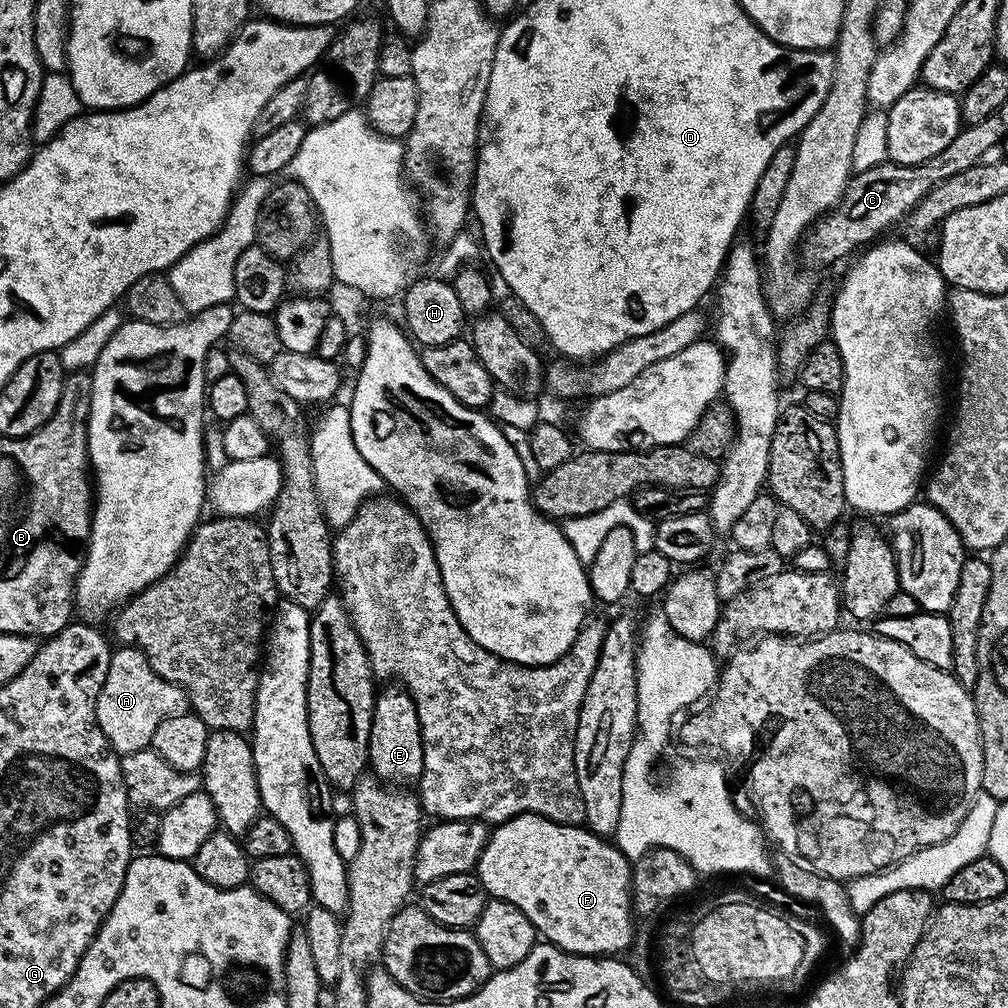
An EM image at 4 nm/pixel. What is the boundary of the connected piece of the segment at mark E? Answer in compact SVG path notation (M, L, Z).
M389 683L377 691L370 722L368 762L371 775L393 786L411 785L408 784L411 780L412 783L419 781L424 773L424 743L420 733L418 710L407 688L399 683Z

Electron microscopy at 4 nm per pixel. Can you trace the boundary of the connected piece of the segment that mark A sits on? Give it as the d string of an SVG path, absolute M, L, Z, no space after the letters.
M120 646L113 651L110 670L106 670L106 682L96 699L96 725L117 754L149 747L154 730L158 730L163 720L189 711L189 708L184 691L154 674L150 662L137 648Z

